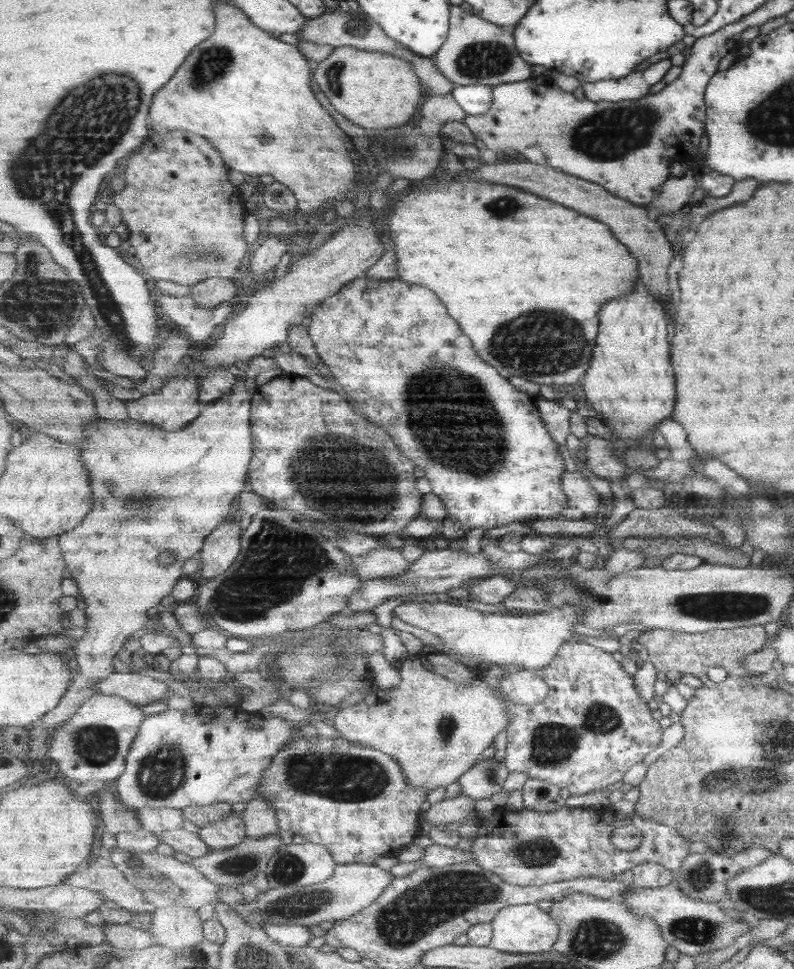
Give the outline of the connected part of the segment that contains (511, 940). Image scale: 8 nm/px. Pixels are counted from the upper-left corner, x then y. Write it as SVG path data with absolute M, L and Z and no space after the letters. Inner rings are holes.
M510 905L493 922L494 940L491 946L507 953L553 953L561 940L561 925L548 907L538 905Z

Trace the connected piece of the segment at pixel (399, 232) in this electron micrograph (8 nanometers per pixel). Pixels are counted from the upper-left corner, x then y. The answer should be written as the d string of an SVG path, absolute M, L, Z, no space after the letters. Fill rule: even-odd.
M446 178L442 181L430 180L424 183L413 184L407 191L401 194L399 202L389 207L388 230L393 244L398 252L398 274L404 282L414 282L422 286L430 286L446 306L450 306L450 314L462 322L462 328L470 338L474 338L474 346L478 346L478 354L486 358L492 366L502 370L502 376L510 379L510 376L522 376L538 384L564 385L578 384L584 374L588 374L594 358L596 338L600 334L600 312L606 302L612 298L624 296L626 292L632 293L638 287L638 276L641 277L638 258L634 258L626 244L622 244L608 224L594 220L590 216L582 216L576 210L570 210L558 202L552 202L548 198L536 196L533 191L520 190L515 186L504 186L500 183L480 182L478 179L454 179Z

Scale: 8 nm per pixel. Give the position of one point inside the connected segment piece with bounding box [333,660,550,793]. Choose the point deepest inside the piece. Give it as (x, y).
(437, 730)

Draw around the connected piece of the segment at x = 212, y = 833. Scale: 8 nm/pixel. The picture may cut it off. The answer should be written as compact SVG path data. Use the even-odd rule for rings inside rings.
M230 814L209 826L200 828L203 841L210 845L211 850L229 849L244 843L249 837L245 821L240 814Z

